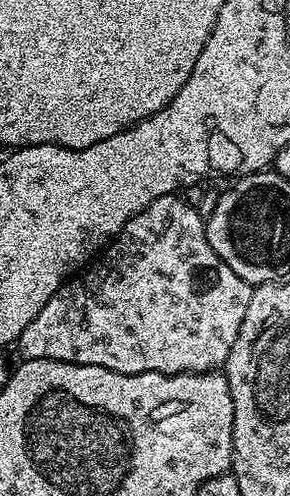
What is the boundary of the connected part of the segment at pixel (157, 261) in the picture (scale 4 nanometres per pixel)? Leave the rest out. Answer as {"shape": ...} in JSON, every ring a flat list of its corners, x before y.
{"shape":[[172,193,152,200,152,204,148,204,148,208,144,208,136,216,132,216,132,220,128,220,120,233,114,235,109,245,101,251,100,257,91,261,77,276,66,281,54,293,52,300,48,300,48,304,44,304,44,308,40,308,40,312,36,312,36,320,32,320,32,324,28,324,28,328,24,328,22,337,18,339,16,346,17,349,22,349,21,357,23,359,47,358,57,362,88,364,108,368,112,372,121,374,139,374,140,372,209,374,226,365,228,352,232,348,232,344,236,344,240,324,244,324,244,312,248,312,251,289,252,287,247,282,240,280,240,276,236,276,236,272,232,272,232,268,228,268,228,264,224,264,224,260,220,260,220,256,216,256,216,252,212,252,212,244,208,244,206,235,206,224,204,219,199,216,197,206,189,206,185,197]]}

